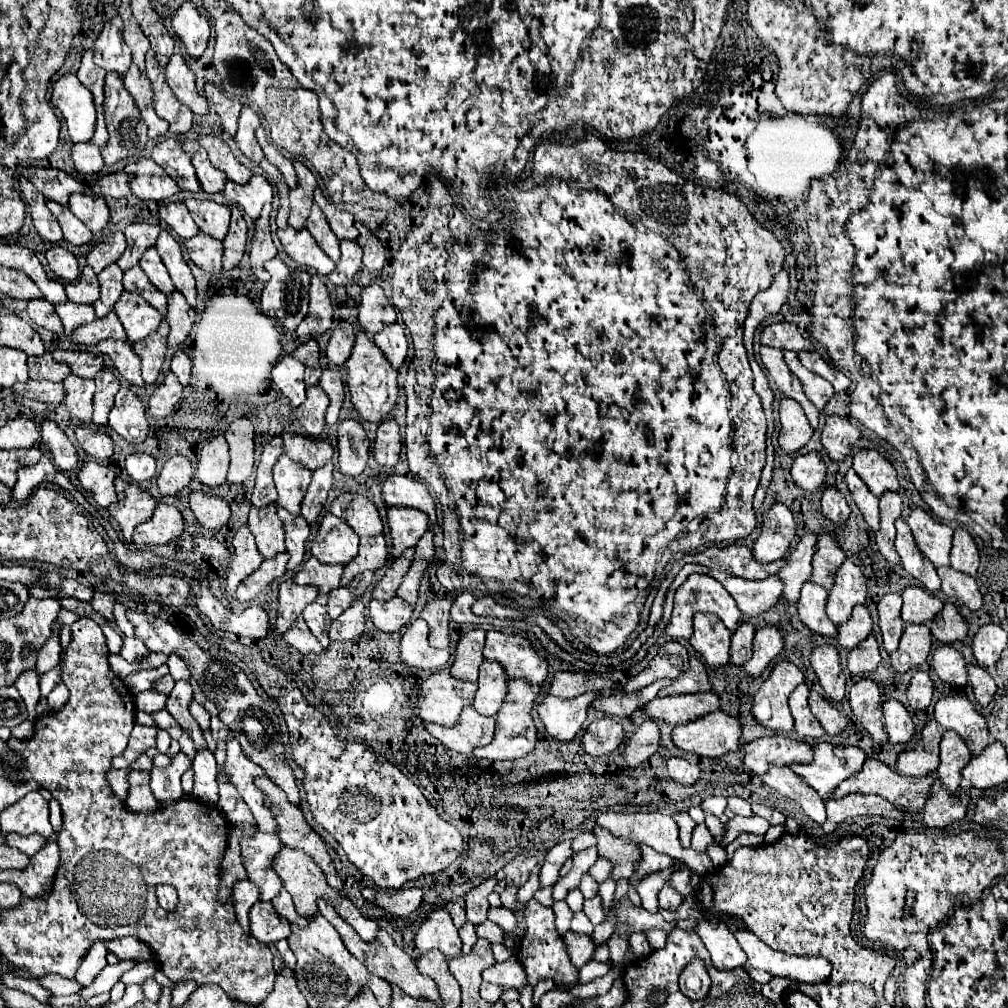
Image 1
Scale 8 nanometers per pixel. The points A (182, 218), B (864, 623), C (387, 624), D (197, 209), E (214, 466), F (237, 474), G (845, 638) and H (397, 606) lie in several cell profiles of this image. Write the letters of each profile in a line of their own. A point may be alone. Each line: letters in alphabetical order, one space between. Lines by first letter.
A
B G
C H
D
E
F

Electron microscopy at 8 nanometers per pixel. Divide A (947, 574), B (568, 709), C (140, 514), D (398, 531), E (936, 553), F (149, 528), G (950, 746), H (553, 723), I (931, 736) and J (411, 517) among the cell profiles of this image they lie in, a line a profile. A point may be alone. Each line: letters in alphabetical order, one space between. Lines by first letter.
A
B H
C
D J
E
F
G
I

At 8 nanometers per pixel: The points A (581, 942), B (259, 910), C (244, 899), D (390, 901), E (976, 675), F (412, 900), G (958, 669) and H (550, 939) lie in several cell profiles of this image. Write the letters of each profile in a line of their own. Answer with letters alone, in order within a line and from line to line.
A
B
C
D F
E
G
H

